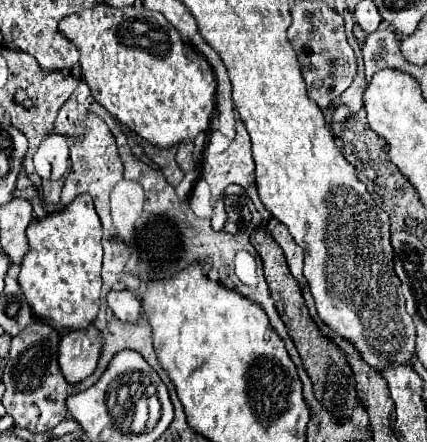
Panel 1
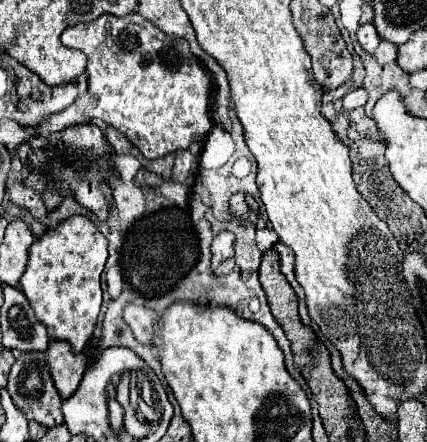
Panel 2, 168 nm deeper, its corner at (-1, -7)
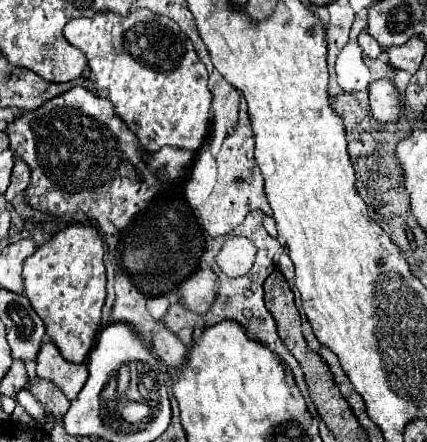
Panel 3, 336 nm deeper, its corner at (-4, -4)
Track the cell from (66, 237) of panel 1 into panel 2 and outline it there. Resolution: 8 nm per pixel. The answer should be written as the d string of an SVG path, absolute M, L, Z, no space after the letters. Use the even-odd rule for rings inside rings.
M71 216L53 230L47 230L29 248L21 290L27 296L39 322L47 326L51 340L65 340L75 354L83 352L97 324L103 291L99 276L107 262L107 238L85 216Z

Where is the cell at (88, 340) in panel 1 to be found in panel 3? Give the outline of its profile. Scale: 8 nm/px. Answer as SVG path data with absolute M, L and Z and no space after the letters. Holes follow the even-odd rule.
M44 341L38 357L36 357L38 369L36 373L54 385L62 389L62 393L72 401L78 397L80 389L84 387L88 379L88 365L86 363L70 363L60 355L60 349L54 341Z

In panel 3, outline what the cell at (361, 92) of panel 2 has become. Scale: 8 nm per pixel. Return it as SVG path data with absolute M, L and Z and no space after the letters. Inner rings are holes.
M378 79L370 85L368 91L370 97L370 109L376 119L388 123L396 121L398 117L398 101L396 101L396 91L394 83L390 79Z

